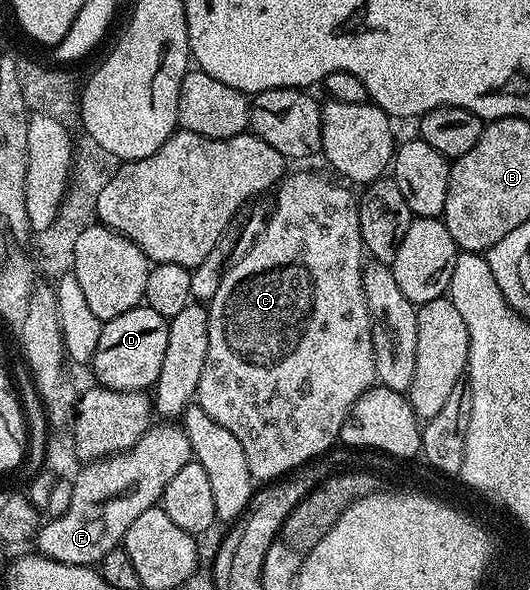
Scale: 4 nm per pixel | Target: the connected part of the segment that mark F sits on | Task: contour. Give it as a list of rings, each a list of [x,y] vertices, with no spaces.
[[[174,422],[158,423],[147,428],[128,451],[81,465],[66,513],[47,519],[38,529],[36,545],[41,555],[65,564],[98,566],[106,554],[125,541],[128,526],[144,510],[161,501],[168,482],[176,478],[185,464],[191,463],[192,455],[182,426]]]

